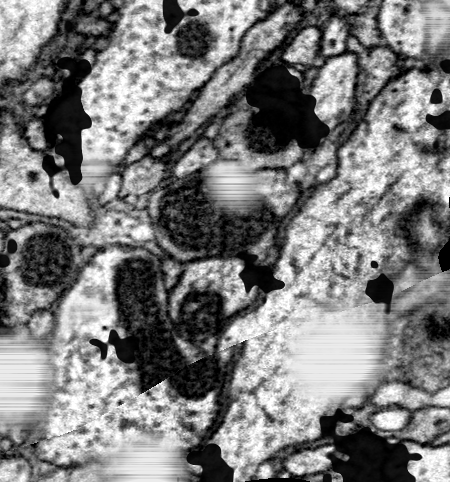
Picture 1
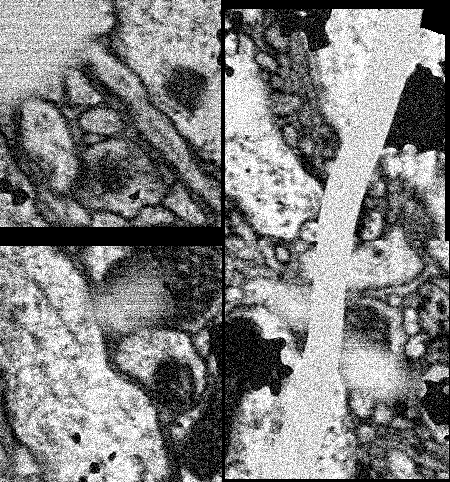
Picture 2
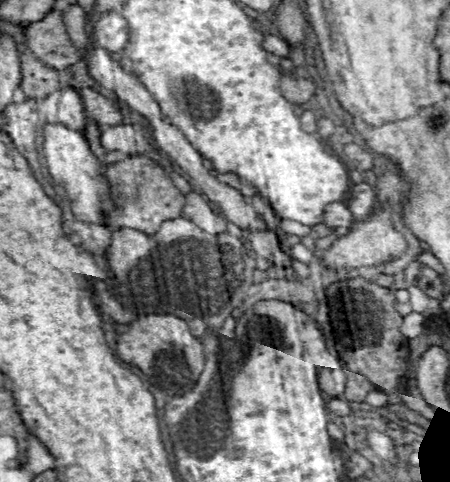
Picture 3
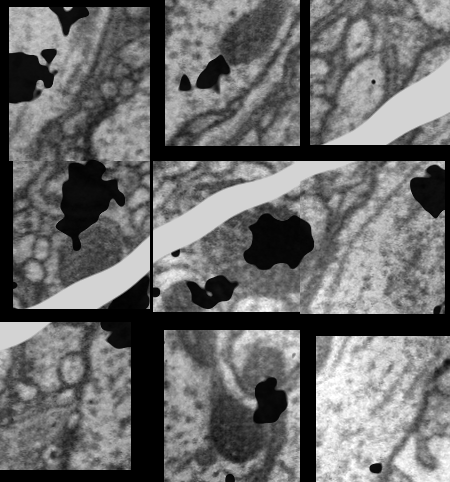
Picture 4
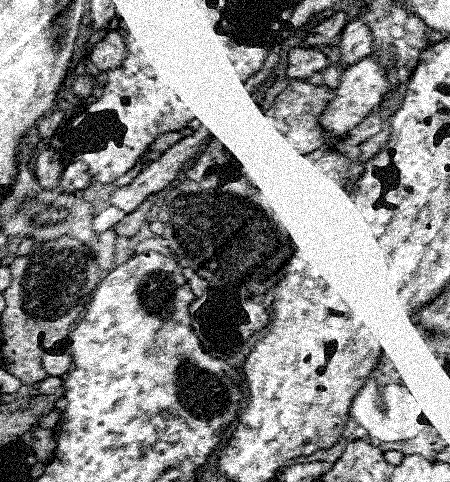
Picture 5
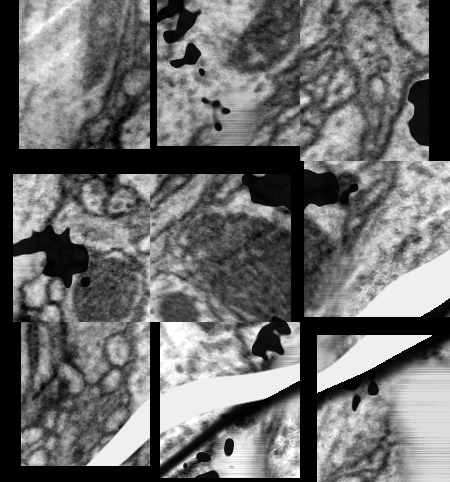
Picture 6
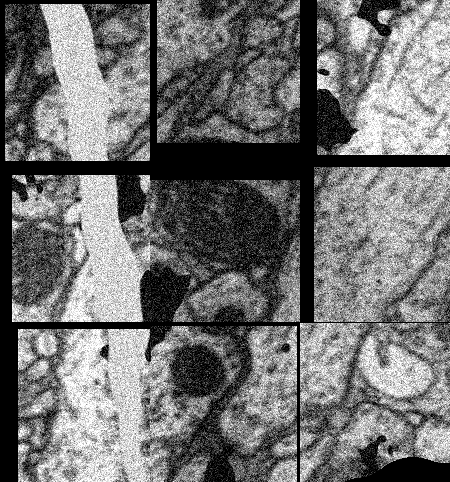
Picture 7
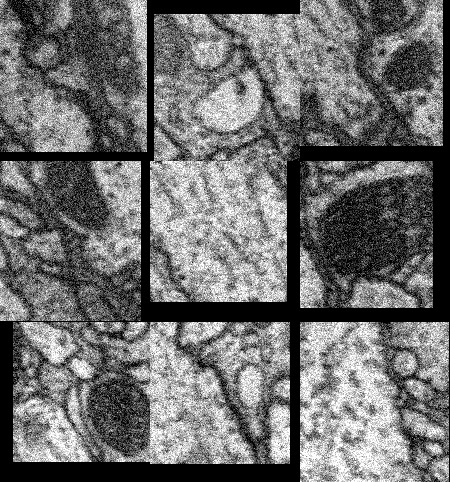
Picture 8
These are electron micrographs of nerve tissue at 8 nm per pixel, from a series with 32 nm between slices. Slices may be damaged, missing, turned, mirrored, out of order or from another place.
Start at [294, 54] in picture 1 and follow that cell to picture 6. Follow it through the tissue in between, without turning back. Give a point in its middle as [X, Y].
[309, 69]

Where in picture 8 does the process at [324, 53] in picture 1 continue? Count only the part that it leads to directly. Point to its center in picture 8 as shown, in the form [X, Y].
[285, 390]

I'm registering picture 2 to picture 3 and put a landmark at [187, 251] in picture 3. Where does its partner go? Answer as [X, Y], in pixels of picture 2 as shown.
[166, 256]

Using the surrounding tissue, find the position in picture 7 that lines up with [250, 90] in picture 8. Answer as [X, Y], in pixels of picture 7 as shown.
[371, 355]

